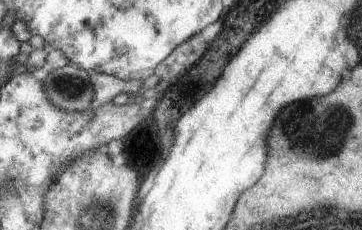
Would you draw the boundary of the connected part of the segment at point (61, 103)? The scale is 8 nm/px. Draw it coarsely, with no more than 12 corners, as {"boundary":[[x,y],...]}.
{"boundary":[[65,65],[42,79],[52,105],[84,111],[93,105],[87,71]]}

